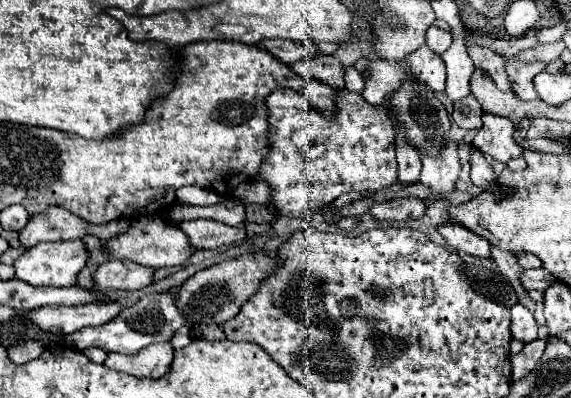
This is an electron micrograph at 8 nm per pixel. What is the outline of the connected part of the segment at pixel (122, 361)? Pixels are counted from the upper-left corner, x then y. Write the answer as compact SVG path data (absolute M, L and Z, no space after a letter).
M153 343L135 355L111 353L105 361L105 367L135 375L135 377L159 379L159 377L169 373L171 363L173 363L171 343Z

